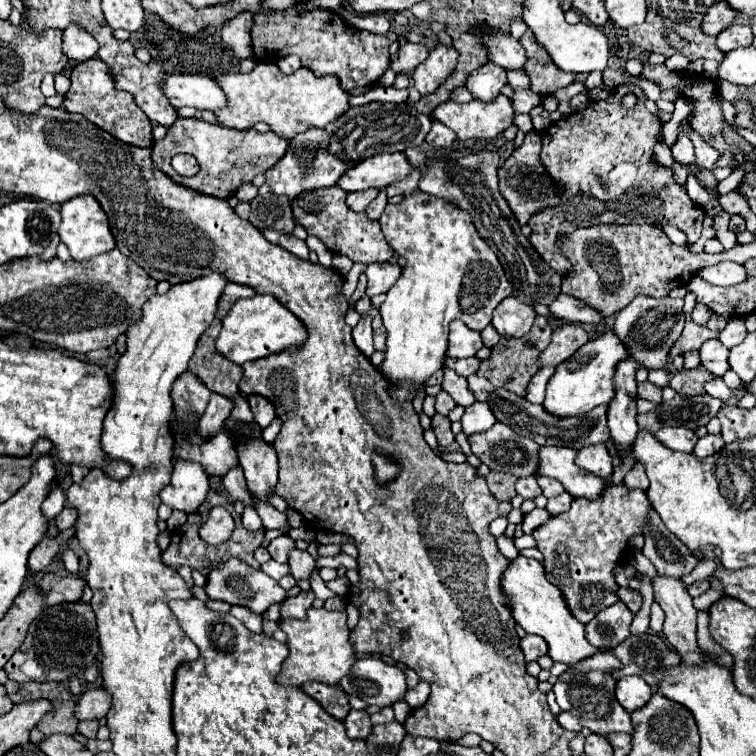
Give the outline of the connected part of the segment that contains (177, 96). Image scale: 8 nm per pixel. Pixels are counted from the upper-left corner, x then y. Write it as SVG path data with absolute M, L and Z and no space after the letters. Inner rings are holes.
M168 74L164 94L176 108L194 106L198 110L222 110L226 104L218 82L204 74Z

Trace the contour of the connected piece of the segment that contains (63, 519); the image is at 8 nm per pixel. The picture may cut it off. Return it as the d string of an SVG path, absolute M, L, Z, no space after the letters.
M66 506L66 508L56 516L56 526L58 526L58 530L72 528L72 526L74 526L74 522L76 522L76 518L78 518L76 510L74 510L74 508L70 508L70 506Z

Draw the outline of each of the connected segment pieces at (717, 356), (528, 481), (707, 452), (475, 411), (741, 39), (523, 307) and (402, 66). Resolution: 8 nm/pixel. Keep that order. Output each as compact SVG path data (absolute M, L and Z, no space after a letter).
M706 340L700 346L700 358L702 358L702 366L716 376L724 376L724 372L730 368L728 348L720 340Z
M534 476L532 478L520 478L516 482L516 492L522 498L530 498L530 500L534 500L534 498L538 498L542 494L542 490L540 490L540 486L538 486L538 482L536 482Z
M708 434L708 436L704 436L704 438L698 440L698 444L696 444L696 448L694 448L694 454L696 454L698 458L706 458L706 456L712 456L712 454L720 452L722 448L724 448L722 436L720 436L720 434L718 434L718 436Z
M474 402L472 406L466 408L466 412L462 416L462 428L464 428L466 436L472 436L482 430L490 430L494 424L496 424L496 418L494 418L490 406L484 402Z
M742 24L728 26L724 32L718 34L718 40L716 40L716 46L722 52L730 52L734 48L750 46L750 44L752 44L752 28L750 26L742 26Z
M508 296L494 310L492 326L504 338L520 338L532 328L532 322L534 322L536 316L538 314L536 314L534 306L524 304L518 298L514 298L514 296Z
M404 44L400 46L398 54L392 56L392 62L390 62L390 68L396 70L396 72L408 72L408 70L414 70L420 62L424 62L428 58L428 50L424 44Z

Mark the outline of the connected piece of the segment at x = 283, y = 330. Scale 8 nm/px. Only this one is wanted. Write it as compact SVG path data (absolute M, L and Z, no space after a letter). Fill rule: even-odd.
M256 294L254 298L238 300L232 310L222 320L222 332L216 340L216 348L222 356L236 364L252 362L266 358L270 354L288 350L288 348L302 348L306 342L306 326L300 322L288 308L284 308L274 296L270 294Z

